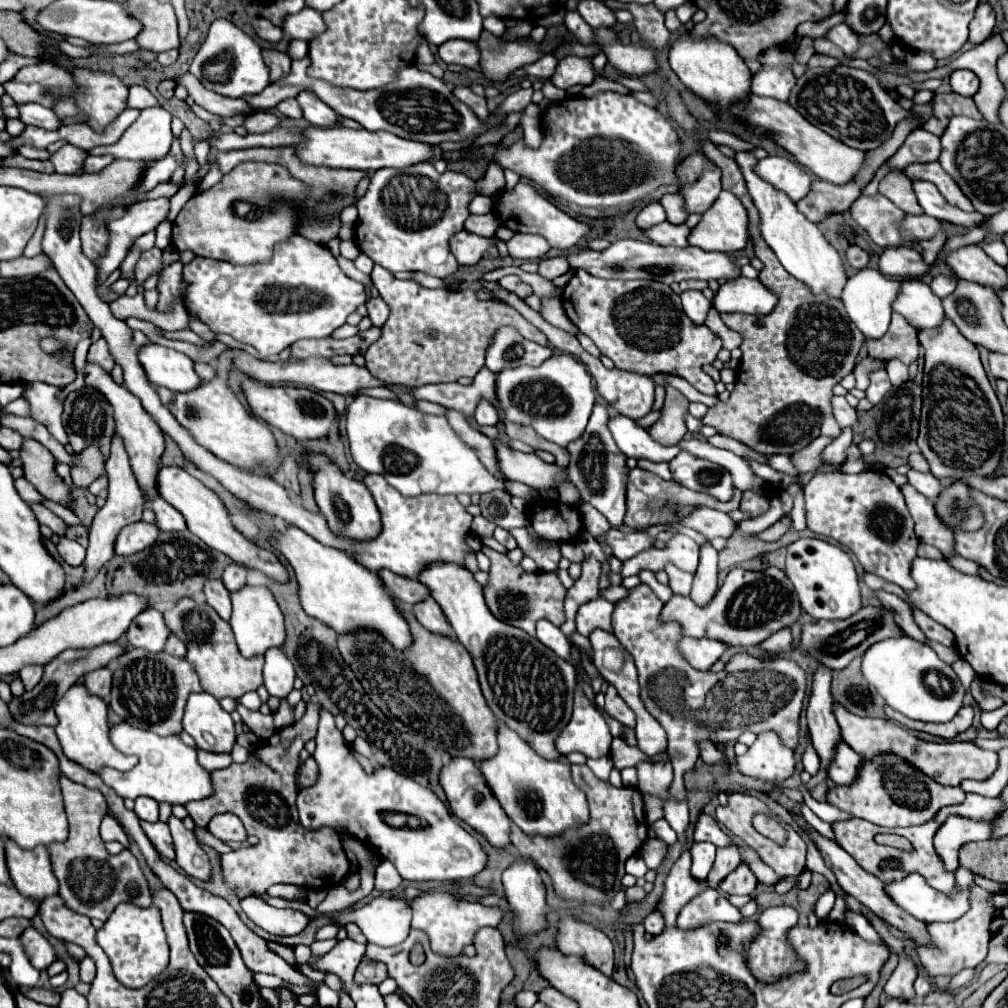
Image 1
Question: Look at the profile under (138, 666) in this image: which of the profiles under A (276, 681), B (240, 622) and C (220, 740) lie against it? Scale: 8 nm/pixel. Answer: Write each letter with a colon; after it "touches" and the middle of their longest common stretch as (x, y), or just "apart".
A: apart
B: apart
C: touches (184, 706)

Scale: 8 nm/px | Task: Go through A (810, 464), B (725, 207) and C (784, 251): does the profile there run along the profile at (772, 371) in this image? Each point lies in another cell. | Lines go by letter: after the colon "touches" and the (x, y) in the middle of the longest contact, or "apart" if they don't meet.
A: touches (810, 442)
B: touches (744, 208)
C: touches (770, 247)

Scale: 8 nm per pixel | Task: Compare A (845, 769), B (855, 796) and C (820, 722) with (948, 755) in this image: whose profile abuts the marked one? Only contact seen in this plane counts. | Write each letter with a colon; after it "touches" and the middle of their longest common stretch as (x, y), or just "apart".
A: touches (851, 748)
B: touches (913, 765)
C: touches (836, 721)

